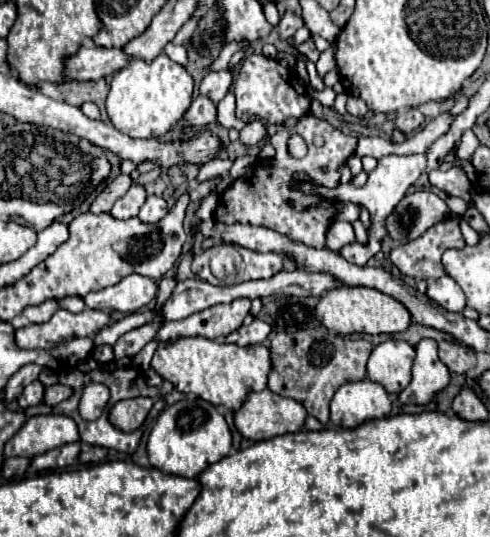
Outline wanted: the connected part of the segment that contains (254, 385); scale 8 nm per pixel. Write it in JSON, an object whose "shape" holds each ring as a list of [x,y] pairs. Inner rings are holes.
{"shape":[[[181,338],[175,344],[159,348],[153,356],[151,366],[165,380],[183,394],[195,394],[215,406],[225,406],[229,410],[239,410],[249,392],[259,392],[267,388],[267,376],[271,370],[271,350],[263,344],[239,348],[235,344],[225,344],[209,338]]]}

